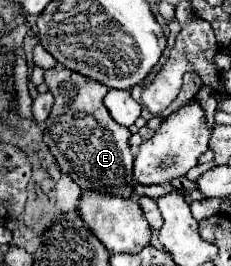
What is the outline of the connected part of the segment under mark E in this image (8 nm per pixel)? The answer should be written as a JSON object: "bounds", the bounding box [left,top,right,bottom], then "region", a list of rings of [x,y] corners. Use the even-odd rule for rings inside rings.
{"bounds":[44,65,134,197],"region":[[[56,65],[44,73],[44,83],[50,87],[56,103],[46,121],[44,141],[50,147],[56,163],[84,189],[104,189],[120,197],[134,193],[132,181],[132,153],[128,145],[128,127],[118,125],[102,99],[108,91],[106,85],[74,73],[62,65]]]}

